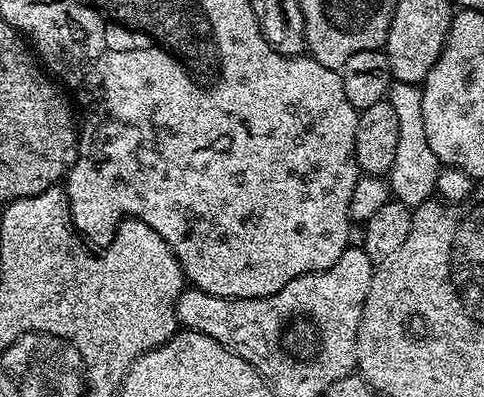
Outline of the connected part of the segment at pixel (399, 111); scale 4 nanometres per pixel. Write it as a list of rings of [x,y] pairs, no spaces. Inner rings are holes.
[[[395,81],[386,97],[398,117],[398,145],[394,166],[388,175],[389,191],[396,200],[411,208],[433,197],[440,171],[439,160],[426,141],[420,89],[419,85]]]

